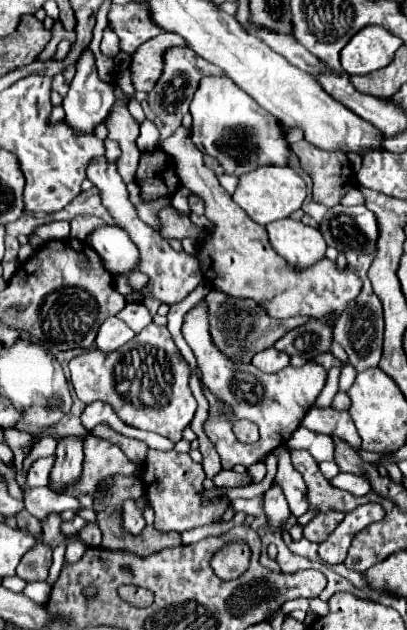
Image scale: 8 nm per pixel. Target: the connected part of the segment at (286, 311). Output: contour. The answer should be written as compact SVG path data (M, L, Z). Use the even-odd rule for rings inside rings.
M178 127L170 137L162 139L160 145L162 149L166 149L166 153L170 153L170 157L174 157L174 165L178 169L178 179L182 181L182 187L204 199L206 217L216 225L208 241L198 249L196 255L200 259L204 277L224 293L230 293L234 297L250 297L258 301L270 313L270 317L288 319L296 315L308 315L333 328L335 323L327 322L328 315L342 313L346 301L352 301L356 297L356 293L362 287L358 275L348 267L344 271L336 269L334 261L330 259L322 259L308 269L290 267L270 247L266 229L252 221L220 187L214 171L210 171L204 165L200 149L190 141L188 129Z

